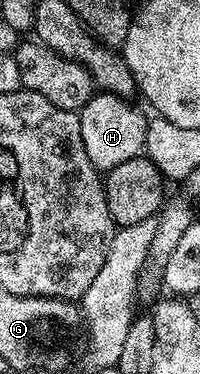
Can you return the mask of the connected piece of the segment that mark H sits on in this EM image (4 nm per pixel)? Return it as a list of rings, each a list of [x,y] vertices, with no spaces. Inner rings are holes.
[[[94,94],[90,102],[86,102],[86,106],[78,113],[86,154],[101,173],[106,174],[114,166],[122,166],[122,162],[130,162],[130,158],[145,151],[149,117],[143,116],[138,109],[131,108],[128,103],[123,96]]]

